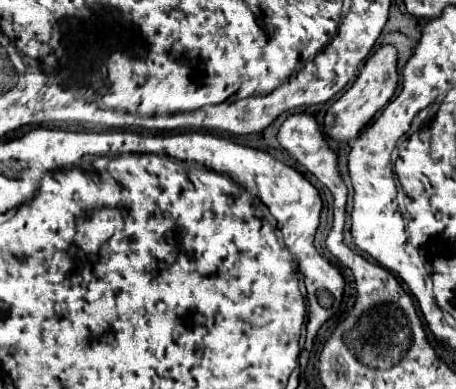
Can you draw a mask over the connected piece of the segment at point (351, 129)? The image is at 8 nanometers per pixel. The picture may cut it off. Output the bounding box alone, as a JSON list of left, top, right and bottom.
[323,44,399,142]

